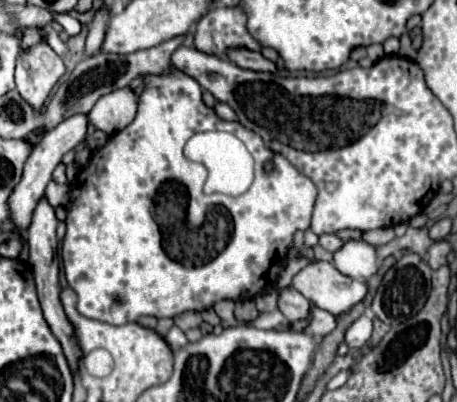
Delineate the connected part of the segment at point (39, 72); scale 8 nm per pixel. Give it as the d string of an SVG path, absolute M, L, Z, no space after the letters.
M46 44L34 46L16 60L16 90L38 112L66 72L62 58Z

